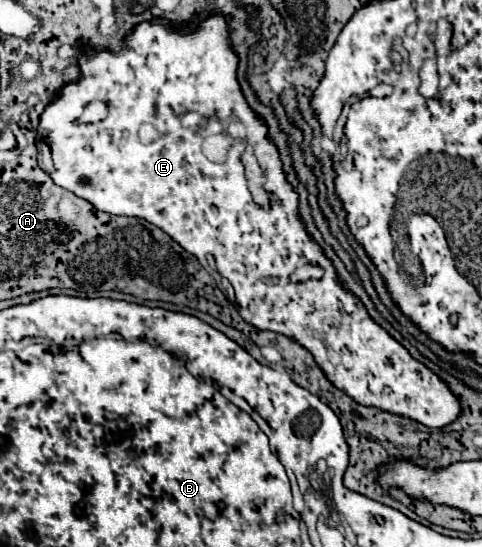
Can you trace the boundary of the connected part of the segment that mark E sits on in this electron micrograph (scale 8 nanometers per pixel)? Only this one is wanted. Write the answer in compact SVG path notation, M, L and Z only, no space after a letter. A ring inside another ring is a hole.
M210 16L200 20L196 30L184 26L178 32L168 24L168 20L156 18L152 22L140 24L126 42L128 48L120 48L118 52L94 52L84 48L78 60L82 80L66 84L62 94L52 104L48 104L40 116L40 168L50 174L60 188L66 188L72 194L88 200L94 208L108 214L144 218L150 224L162 228L172 240L176 240L198 260L202 260L206 254L212 254L216 260L214 264L218 278L226 278L234 286L240 316L258 330L284 334L304 346L314 356L326 378L354 402L416 420L428 428L442 428L454 422L460 414L458 398L434 372L414 360L402 344L398 344L384 328L380 328L368 316L364 304L356 296L346 292L336 282L334 266L322 254L322 248L306 234L298 216L298 196L284 180L278 150L268 140L266 126L248 108L240 92L236 80L238 56L232 52L224 16ZM98 100L106 102L106 116L102 120L86 118L84 114L88 104ZM210 134L234 134L224 162L210 162L202 154L202 142ZM246 144L250 144L254 154L268 164L268 180L272 180L272 184L266 184L266 192L274 198L270 210L256 206L248 190L248 180L240 160ZM304 264L322 268L322 278L294 284L290 274Z

